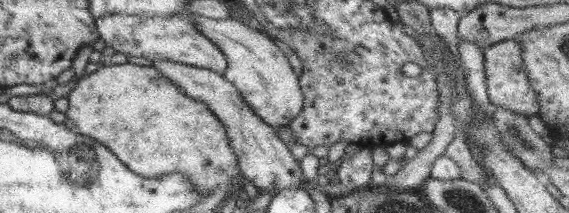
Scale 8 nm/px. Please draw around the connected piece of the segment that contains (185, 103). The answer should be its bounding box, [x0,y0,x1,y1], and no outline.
[66,63,241,196]

